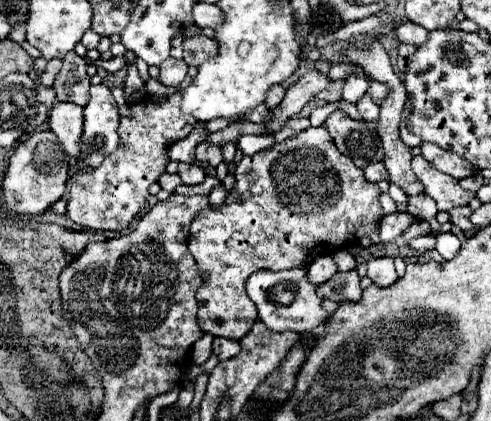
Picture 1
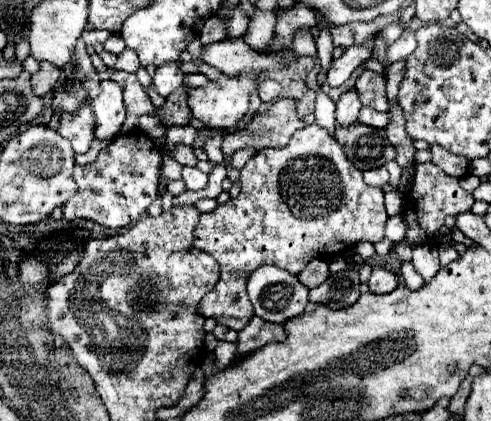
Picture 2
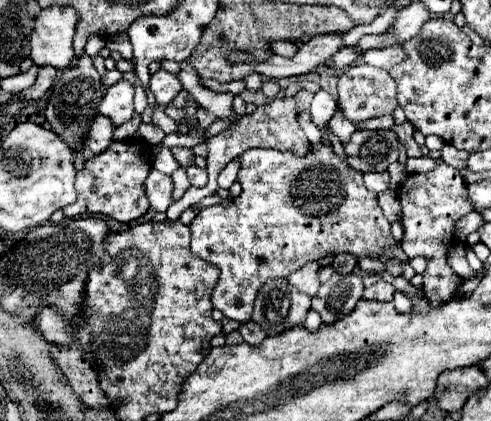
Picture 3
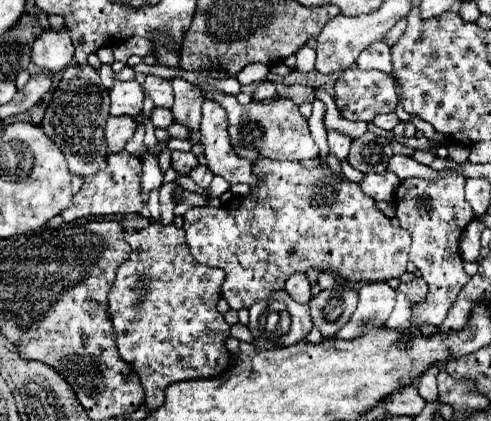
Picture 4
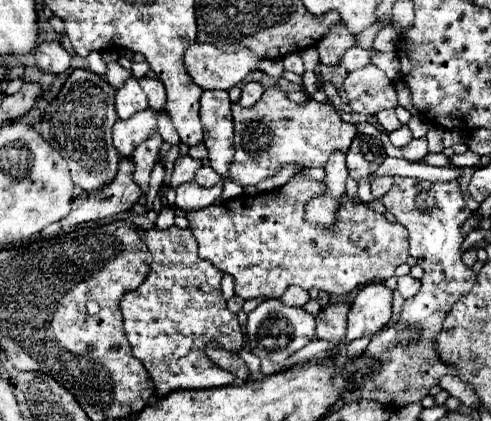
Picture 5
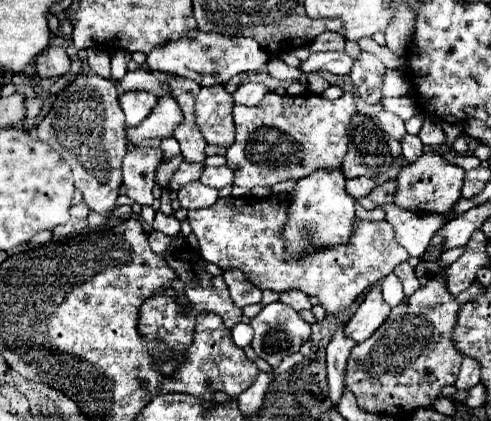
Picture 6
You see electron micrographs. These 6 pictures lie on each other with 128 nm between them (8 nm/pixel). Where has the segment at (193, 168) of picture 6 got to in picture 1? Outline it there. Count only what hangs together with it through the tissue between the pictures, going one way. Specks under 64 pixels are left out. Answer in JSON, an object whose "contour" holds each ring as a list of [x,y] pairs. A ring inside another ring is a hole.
{"contour":[[[198,122],[194,126],[194,130],[186,138],[182,138],[182,140],[178,140],[178,142],[174,142],[170,146],[170,160],[176,160],[176,162],[194,162],[194,150],[196,150],[196,146],[200,142],[206,140],[206,134],[208,134],[206,126],[202,122]]]}

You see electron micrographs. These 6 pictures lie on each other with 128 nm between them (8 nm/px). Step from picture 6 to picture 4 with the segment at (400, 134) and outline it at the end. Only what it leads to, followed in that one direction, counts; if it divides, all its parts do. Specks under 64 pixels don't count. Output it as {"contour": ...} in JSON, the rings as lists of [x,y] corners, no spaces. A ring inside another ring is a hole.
{"contour":[[[392,112],[392,114],[380,114],[380,116],[376,116],[374,120],[372,120],[378,128],[382,128],[382,130],[392,130],[396,124],[398,124],[398,116]]]}

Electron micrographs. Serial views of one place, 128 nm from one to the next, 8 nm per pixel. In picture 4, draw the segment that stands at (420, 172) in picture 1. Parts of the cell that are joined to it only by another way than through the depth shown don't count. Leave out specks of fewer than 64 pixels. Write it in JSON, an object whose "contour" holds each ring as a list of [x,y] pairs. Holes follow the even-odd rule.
{"contour":[[[440,172],[440,180],[402,180],[396,190],[396,218],[412,236],[410,262],[422,272],[422,278],[428,284],[428,298],[426,302],[412,306],[412,320],[440,326],[450,310],[450,304],[470,280],[462,268],[458,252],[460,236],[466,224],[474,218],[474,212],[464,198],[464,176],[458,172]]]}

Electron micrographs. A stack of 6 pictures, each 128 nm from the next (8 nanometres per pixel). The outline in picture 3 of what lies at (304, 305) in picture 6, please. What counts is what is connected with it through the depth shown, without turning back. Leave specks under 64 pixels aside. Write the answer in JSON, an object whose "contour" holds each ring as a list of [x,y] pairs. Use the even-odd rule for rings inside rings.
{"contour":[[[308,262],[304,268],[296,270],[294,274],[288,276],[288,280],[300,290],[300,292],[306,292],[308,296],[314,296],[320,288],[320,280],[318,280],[318,270],[320,270],[320,264],[318,262]]]}

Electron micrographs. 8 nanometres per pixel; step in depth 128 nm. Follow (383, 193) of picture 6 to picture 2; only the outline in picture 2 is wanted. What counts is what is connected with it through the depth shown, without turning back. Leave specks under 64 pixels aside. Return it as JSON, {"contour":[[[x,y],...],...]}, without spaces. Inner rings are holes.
{"contour":[[[384,166],[380,168],[370,168],[364,172],[364,182],[370,184],[370,186],[378,186],[382,188],[386,182],[388,182],[388,170]]]}

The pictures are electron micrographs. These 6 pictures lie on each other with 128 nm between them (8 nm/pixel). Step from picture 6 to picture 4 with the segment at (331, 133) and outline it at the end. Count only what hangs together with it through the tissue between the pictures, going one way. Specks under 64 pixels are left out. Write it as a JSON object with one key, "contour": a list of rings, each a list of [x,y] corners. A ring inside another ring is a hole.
{"contour":[[[200,88],[204,98],[216,98],[216,102],[228,114],[228,134],[230,144],[236,154],[244,158],[258,160],[262,158],[276,158],[276,160],[312,160],[318,156],[318,146],[312,140],[308,130],[308,122],[300,116],[298,106],[290,98],[278,98],[272,102],[250,102],[248,106],[238,104],[238,100],[224,92],[212,92],[212,88]]]}

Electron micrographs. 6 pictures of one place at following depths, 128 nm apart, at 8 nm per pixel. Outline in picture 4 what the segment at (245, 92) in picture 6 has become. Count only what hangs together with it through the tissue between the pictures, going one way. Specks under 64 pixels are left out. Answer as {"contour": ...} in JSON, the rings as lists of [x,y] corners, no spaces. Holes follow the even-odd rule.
{"contour":[[[260,82],[256,84],[256,92],[254,92],[254,100],[268,100],[276,94],[276,88],[272,82]]]}

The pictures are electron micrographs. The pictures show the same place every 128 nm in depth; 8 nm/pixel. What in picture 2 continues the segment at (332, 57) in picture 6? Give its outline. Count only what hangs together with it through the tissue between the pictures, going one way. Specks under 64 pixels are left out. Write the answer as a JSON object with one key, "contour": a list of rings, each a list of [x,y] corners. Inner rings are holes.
{"contour":[[[404,30],[404,36],[400,36],[400,40],[396,40],[396,44],[388,46],[386,60],[396,62],[396,60],[402,60],[402,58],[408,58],[412,50],[416,50],[414,30]]]}

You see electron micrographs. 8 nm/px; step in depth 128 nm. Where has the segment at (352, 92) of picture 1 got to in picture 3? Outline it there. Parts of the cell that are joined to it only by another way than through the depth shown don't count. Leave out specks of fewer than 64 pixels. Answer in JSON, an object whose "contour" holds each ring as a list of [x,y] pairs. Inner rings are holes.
{"contour":[[[338,108],[336,114],[330,118],[328,128],[330,128],[330,130],[332,130],[332,132],[342,140],[342,142],[348,142],[350,136],[358,130],[356,124],[352,124],[352,122],[346,120],[346,116],[344,116],[344,112],[340,112],[340,108]]]}

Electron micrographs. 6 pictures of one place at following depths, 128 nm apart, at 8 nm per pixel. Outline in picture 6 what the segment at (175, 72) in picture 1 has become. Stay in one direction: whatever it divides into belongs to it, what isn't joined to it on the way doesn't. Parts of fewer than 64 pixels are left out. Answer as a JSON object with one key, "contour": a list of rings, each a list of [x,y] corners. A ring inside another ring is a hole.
{"contour":[[[140,68],[136,72],[128,72],[122,80],[116,82],[116,86],[122,92],[128,92],[128,90],[146,90],[146,92],[152,92],[154,96],[158,96],[158,98],[162,96],[160,80],[152,72],[148,72],[144,68]]]}

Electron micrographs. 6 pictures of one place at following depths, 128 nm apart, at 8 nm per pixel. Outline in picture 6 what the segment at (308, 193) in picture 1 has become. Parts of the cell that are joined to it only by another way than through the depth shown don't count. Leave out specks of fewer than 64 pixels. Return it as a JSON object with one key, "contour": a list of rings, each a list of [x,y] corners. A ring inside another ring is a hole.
{"contour":[[[224,86],[202,88],[196,98],[196,124],[208,144],[224,146],[234,140],[234,122],[232,122],[232,94]],[[270,194],[266,198],[246,196],[246,198],[218,198],[212,208],[188,212],[188,222],[192,226],[194,236],[198,238],[200,256],[206,262],[212,262],[220,266],[222,270],[238,268],[246,280],[250,280],[252,286],[260,290],[272,290],[272,292],[286,292],[288,289],[300,290],[308,296],[316,296],[318,302],[326,308],[326,314],[334,314],[338,310],[348,308],[368,286],[374,282],[384,280],[400,262],[408,260],[408,252],[396,242],[394,228],[388,222],[368,222],[368,220],[356,220],[356,228],[352,232],[352,240],[348,244],[340,244],[336,248],[320,248],[320,252],[312,252],[300,260],[288,260],[284,256],[284,238],[282,228],[288,222],[288,196],[286,194]]]}

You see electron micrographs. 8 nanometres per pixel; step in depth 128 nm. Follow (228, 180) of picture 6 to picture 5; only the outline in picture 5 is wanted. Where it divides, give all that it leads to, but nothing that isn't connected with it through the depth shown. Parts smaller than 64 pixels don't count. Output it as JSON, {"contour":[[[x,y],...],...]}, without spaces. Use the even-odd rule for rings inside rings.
{"contour":[[[202,166],[200,168],[200,172],[196,172],[196,176],[194,176],[194,180],[196,180],[196,184],[200,184],[200,186],[214,186],[216,182],[220,182],[222,178],[210,168],[210,166]]]}

